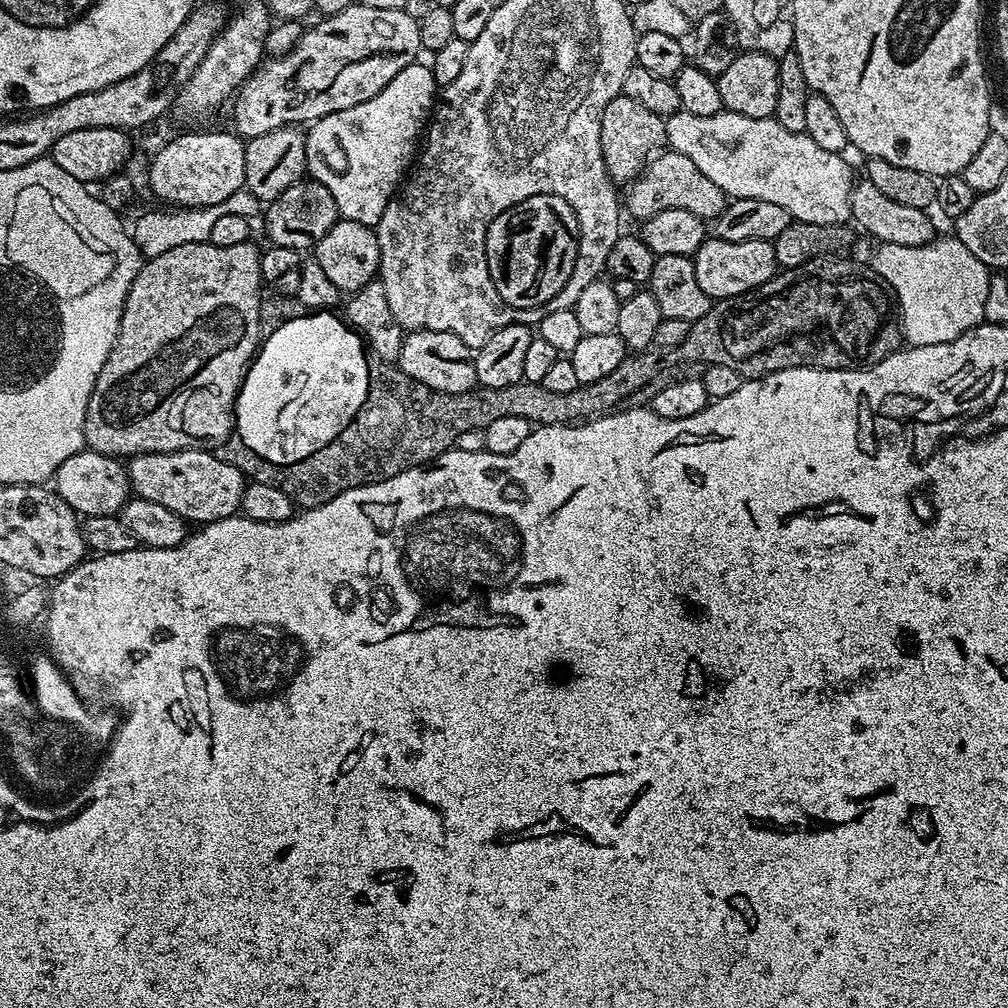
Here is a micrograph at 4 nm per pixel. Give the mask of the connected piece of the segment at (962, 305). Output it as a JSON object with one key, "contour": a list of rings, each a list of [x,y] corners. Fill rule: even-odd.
{"contour":[[[955,236],[934,238],[930,243],[918,247],[895,246],[893,243],[877,247],[870,266],[880,276],[890,278],[900,292],[903,330],[905,341],[911,346],[941,345],[953,341],[985,321],[986,296],[989,293],[989,278],[992,275],[987,266]]]}

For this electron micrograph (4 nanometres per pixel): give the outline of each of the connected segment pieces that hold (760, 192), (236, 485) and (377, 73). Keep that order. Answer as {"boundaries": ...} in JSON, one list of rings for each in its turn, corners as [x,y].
{"boundaries":[[[[722,110],[713,116],[699,116],[686,111],[679,111],[667,117],[664,122],[664,138],[667,147],[673,152],[682,154],[723,190],[725,197],[741,200],[742,198],[762,198],[762,202],[774,202],[792,215],[793,221],[818,226],[844,226],[849,223],[852,207],[848,197],[852,194],[854,176],[848,173],[848,164],[839,152],[822,150],[814,138],[805,132],[792,132],[794,144],[784,154],[768,152],[768,119],[746,118],[742,114]]],[[[187,448],[181,452],[142,454],[131,457],[126,467],[131,491],[139,499],[158,502],[158,506],[174,510],[174,514],[181,516],[185,522],[203,526],[240,512],[246,477],[230,462],[222,462],[211,451]]],[[[353,2],[346,10],[336,12],[333,16],[324,16],[321,21],[321,24],[305,31],[294,50],[285,56],[265,59],[237,91],[231,105],[231,127],[237,136],[265,136],[275,128],[304,126],[313,120],[321,120],[326,114],[350,110],[350,106],[358,106],[374,98],[374,94],[378,94],[378,90],[382,90],[382,86],[386,86],[394,74],[417,63],[419,56],[416,55],[422,52],[420,22],[410,18],[410,14],[406,14],[403,8],[378,10],[378,6],[362,6],[359,2]]]]}

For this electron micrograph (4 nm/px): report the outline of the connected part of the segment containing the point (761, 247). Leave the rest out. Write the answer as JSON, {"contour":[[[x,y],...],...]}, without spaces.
{"contour":[[[705,238],[698,246],[694,262],[694,275],[698,286],[706,290],[713,301],[725,300],[731,296],[741,296],[753,292],[771,280],[778,271],[776,262],[776,245],[770,240],[747,240],[746,242],[726,242],[715,238]]]}

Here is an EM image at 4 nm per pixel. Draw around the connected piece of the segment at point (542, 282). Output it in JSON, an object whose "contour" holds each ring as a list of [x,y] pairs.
{"contour":[[[538,194],[510,206],[490,222],[484,253],[494,290],[511,308],[543,308],[570,278],[580,227],[576,211],[554,194]]]}

